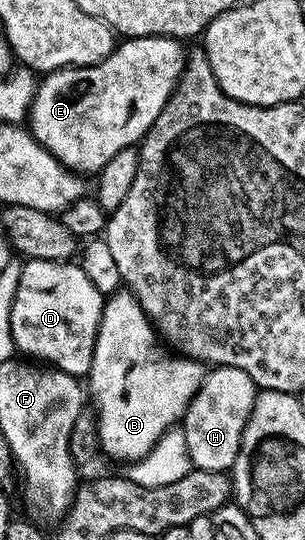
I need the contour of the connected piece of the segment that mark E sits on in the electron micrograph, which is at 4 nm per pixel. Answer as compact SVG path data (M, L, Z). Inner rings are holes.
M130 36L114 47L106 60L82 68L60 68L44 73L41 85L36 85L33 102L29 106L27 127L29 133L64 168L78 174L96 174L119 150L140 145L151 130L155 118L163 110L167 98L175 90L185 72L187 48L180 39L171 36Z

